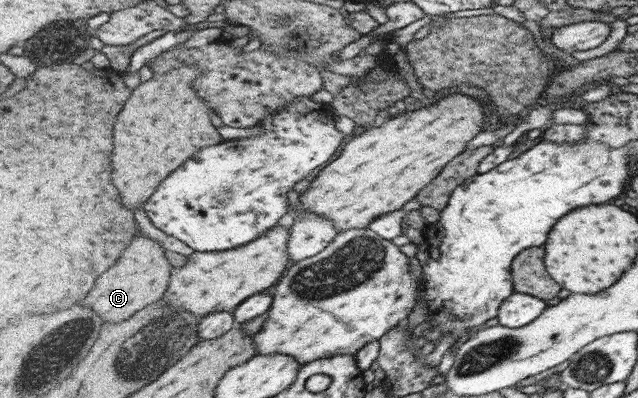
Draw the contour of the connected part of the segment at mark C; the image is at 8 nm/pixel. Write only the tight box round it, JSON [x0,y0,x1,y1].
[84,234,173,323]

